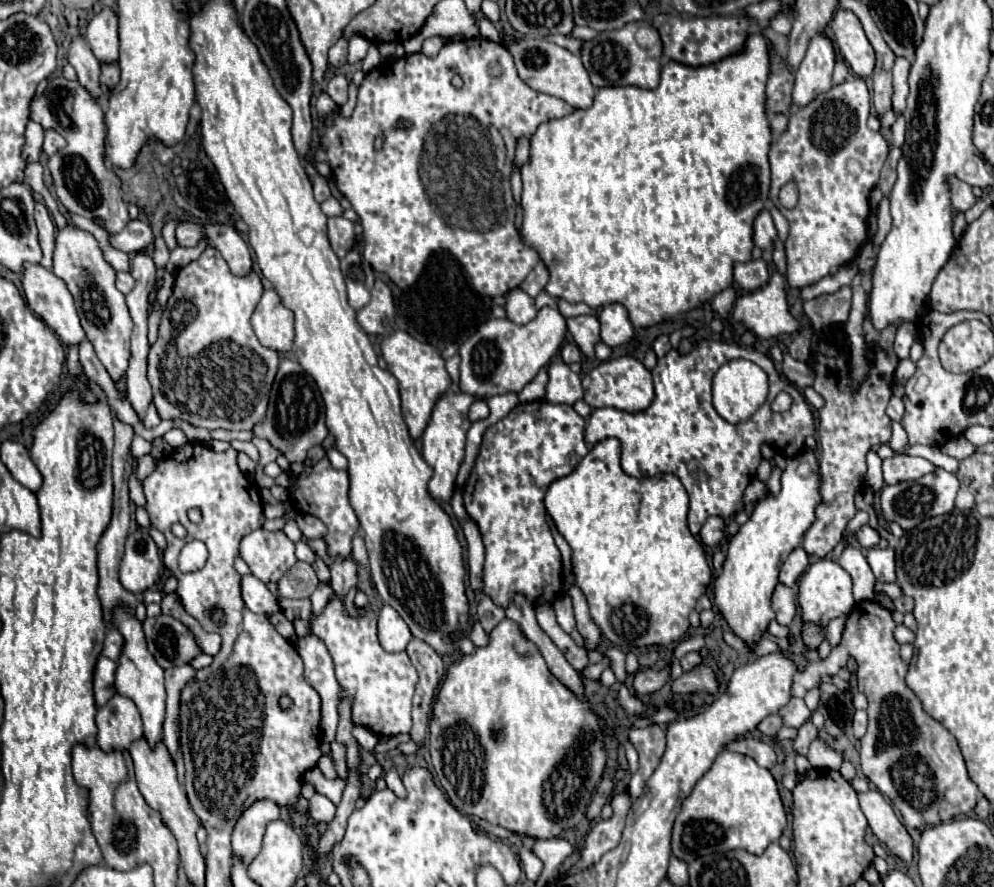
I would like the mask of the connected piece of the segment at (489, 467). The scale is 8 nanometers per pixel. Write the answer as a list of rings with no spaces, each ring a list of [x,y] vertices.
[[[532,401],[516,405],[504,419],[484,431],[480,453],[464,485],[464,507],[476,521],[484,547],[484,593],[502,609],[514,595],[524,595],[534,607],[552,605],[562,597],[562,559],[542,505],[552,481],[570,475],[586,457],[586,421],[570,405]]]

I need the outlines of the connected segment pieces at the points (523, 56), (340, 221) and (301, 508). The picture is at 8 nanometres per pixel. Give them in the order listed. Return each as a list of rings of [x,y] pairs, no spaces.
[[[530,37],[510,41],[510,43],[506,43],[506,49],[514,57],[518,75],[528,87],[532,87],[532,89],[536,89],[540,93],[558,97],[558,99],[566,101],[568,105],[572,105],[574,109],[590,107],[590,103],[594,99],[594,87],[592,87],[588,71],[584,69],[584,65],[582,65],[578,55],[570,53],[564,47],[558,47],[552,41],[530,39]]]
[[[328,217],[328,239],[334,253],[342,259],[354,245],[354,227],[344,217]]]
[[[324,457],[312,467],[312,475],[306,479],[298,479],[298,485],[290,491],[290,497],[294,501],[294,507],[298,507],[298,513],[308,513],[318,519],[322,519],[328,527],[328,533],[324,537],[328,545],[330,557],[348,557],[352,553],[352,535],[358,531],[358,517],[348,503],[348,473],[336,471]]]

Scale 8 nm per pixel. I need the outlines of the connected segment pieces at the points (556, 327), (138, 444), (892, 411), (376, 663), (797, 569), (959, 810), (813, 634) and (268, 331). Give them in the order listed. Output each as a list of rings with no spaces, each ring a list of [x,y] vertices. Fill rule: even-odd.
[[[544,307],[538,317],[526,325],[510,323],[510,319],[490,319],[478,327],[460,347],[460,391],[490,399],[504,393],[520,393],[526,383],[546,365],[560,349],[566,333],[566,321],[558,309]]]
[[[136,435],[134,443],[132,443],[132,455],[138,457],[138,455],[144,455],[144,453],[150,453],[152,447],[154,447],[154,443],[148,443],[148,441],[144,441],[142,437]]]
[[[892,397],[890,399],[890,403],[888,403],[888,409],[886,409],[886,413],[888,413],[888,417],[890,419],[896,419],[896,421],[900,421],[900,417],[902,417],[902,411],[904,411],[904,403],[902,403],[902,399],[900,397]]]
[[[334,595],[322,613],[312,617],[310,599],[284,599],[280,597],[280,611],[286,619],[306,619],[310,623],[310,633],[316,635],[328,649],[336,679],[340,683],[340,697],[354,699],[352,703],[352,723],[370,729],[374,735],[394,737],[400,733],[410,733],[412,729],[412,695],[418,681],[418,673],[406,655],[386,653],[376,637],[376,613],[372,609],[354,607],[356,615],[350,615],[340,595]]]
[[[796,547],[780,569],[780,583],[786,587],[794,587],[806,567],[808,567],[808,555],[802,551],[802,547]]]
[[[874,601],[858,603],[852,609],[852,613],[848,615],[848,621],[846,621],[844,633],[842,633],[842,641],[831,650],[825,660],[810,661],[802,673],[794,675],[794,685],[792,685],[790,695],[804,697],[806,691],[810,691],[812,687],[816,687],[820,683],[820,677],[836,675],[835,663],[847,663],[849,657],[855,659],[858,665],[856,672],[858,690],[868,697],[868,717],[870,717],[868,731],[860,739],[862,773],[878,787],[878,791],[882,795],[886,795],[894,803],[894,807],[902,813],[904,823],[908,827],[922,829],[926,825],[938,825],[938,823],[944,823],[958,815],[972,813],[972,809],[978,801],[978,787],[968,777],[968,771],[966,771],[966,765],[964,765],[964,759],[962,759],[962,753],[960,753],[960,747],[958,747],[958,741],[954,739],[954,735],[944,725],[940,725],[938,721],[934,721],[932,717],[928,717],[924,713],[918,697],[904,683],[908,665],[900,657],[900,645],[896,643],[896,639],[892,635],[894,627],[896,627],[896,623],[892,621],[892,615],[888,609],[884,609],[882,605],[878,605]]]
[[[806,623],[802,629],[802,637],[804,637],[804,643],[808,645],[808,649],[816,649],[824,639],[824,629],[822,627],[810,627],[810,623]]]
[[[264,289],[252,315],[252,327],[262,345],[274,351],[290,351],[294,339],[294,313],[282,305],[274,289]]]

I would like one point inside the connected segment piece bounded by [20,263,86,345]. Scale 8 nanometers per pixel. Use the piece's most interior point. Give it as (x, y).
(47, 296)

